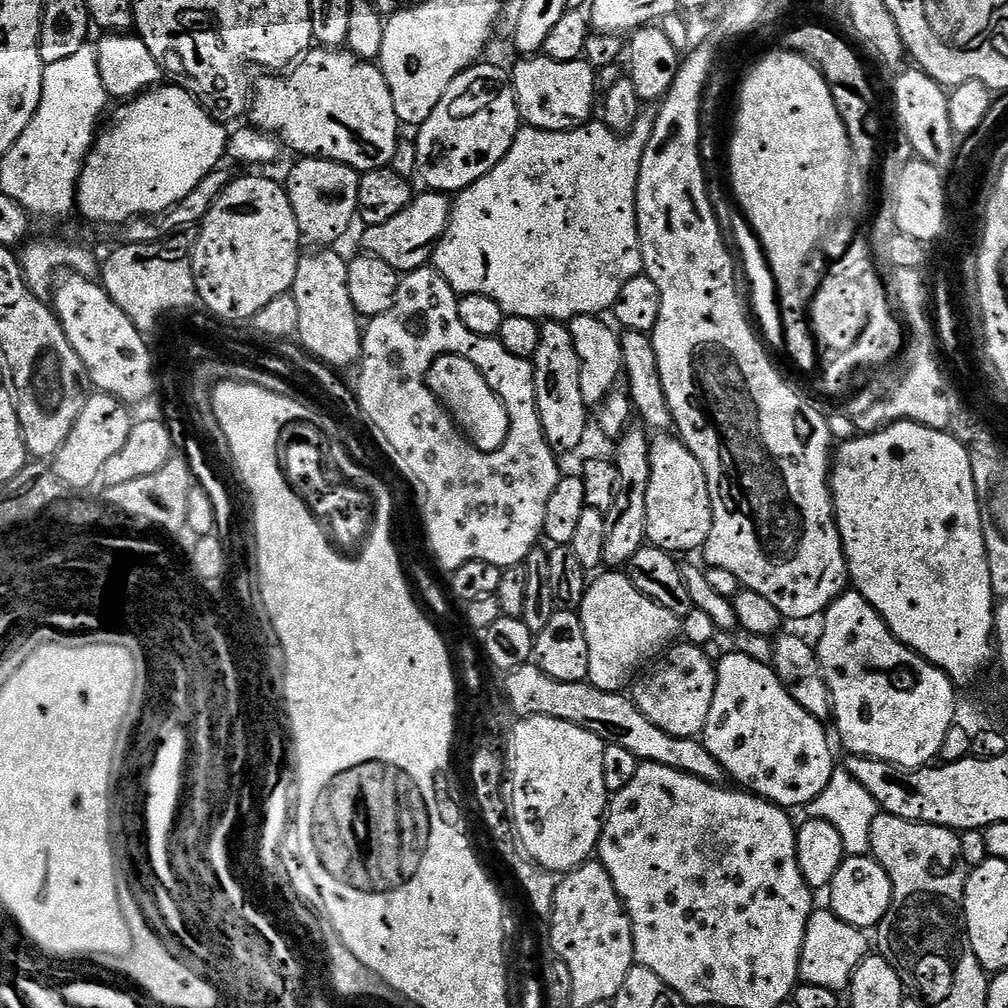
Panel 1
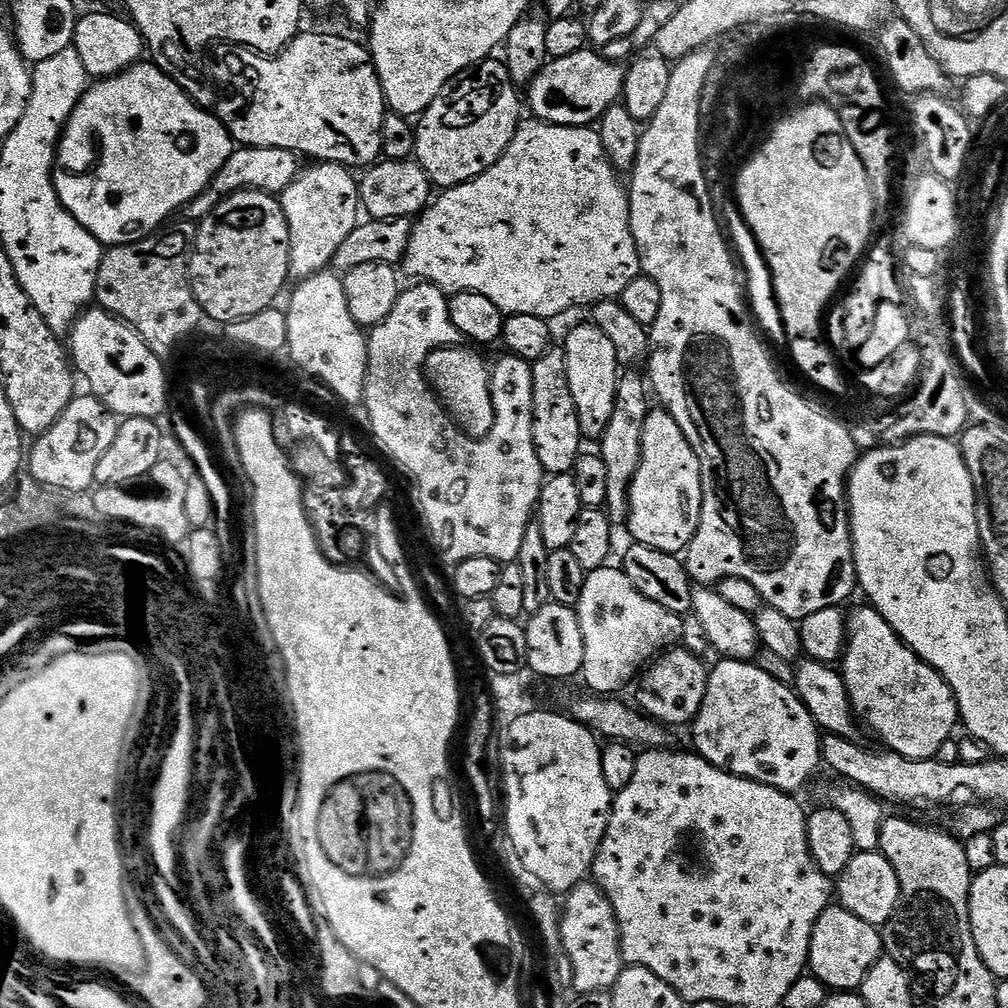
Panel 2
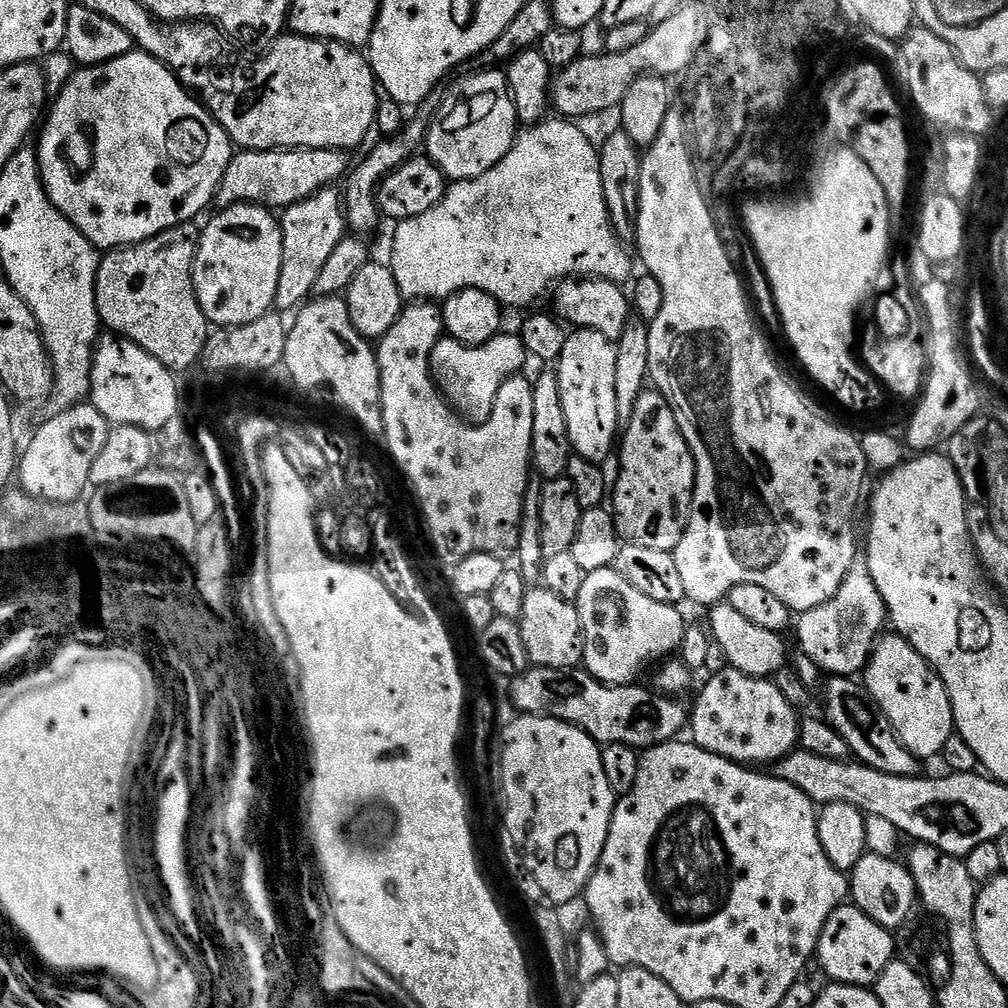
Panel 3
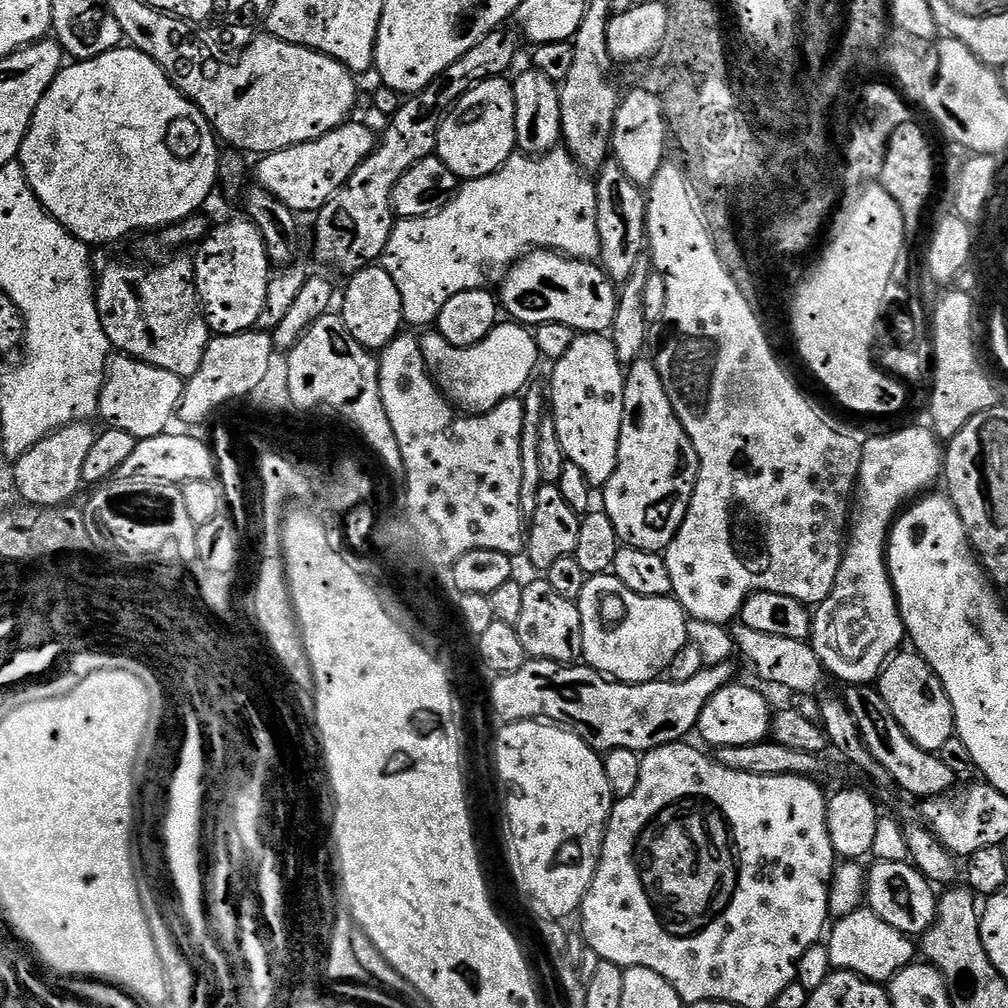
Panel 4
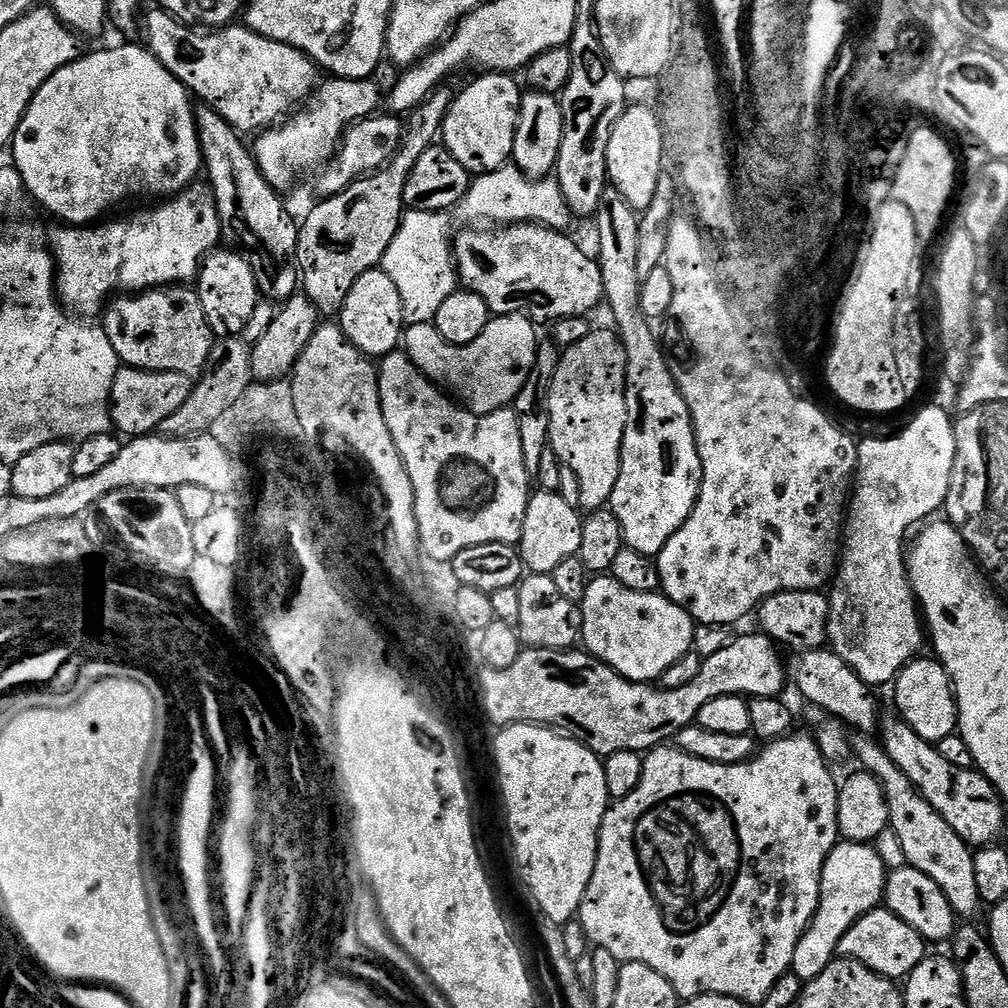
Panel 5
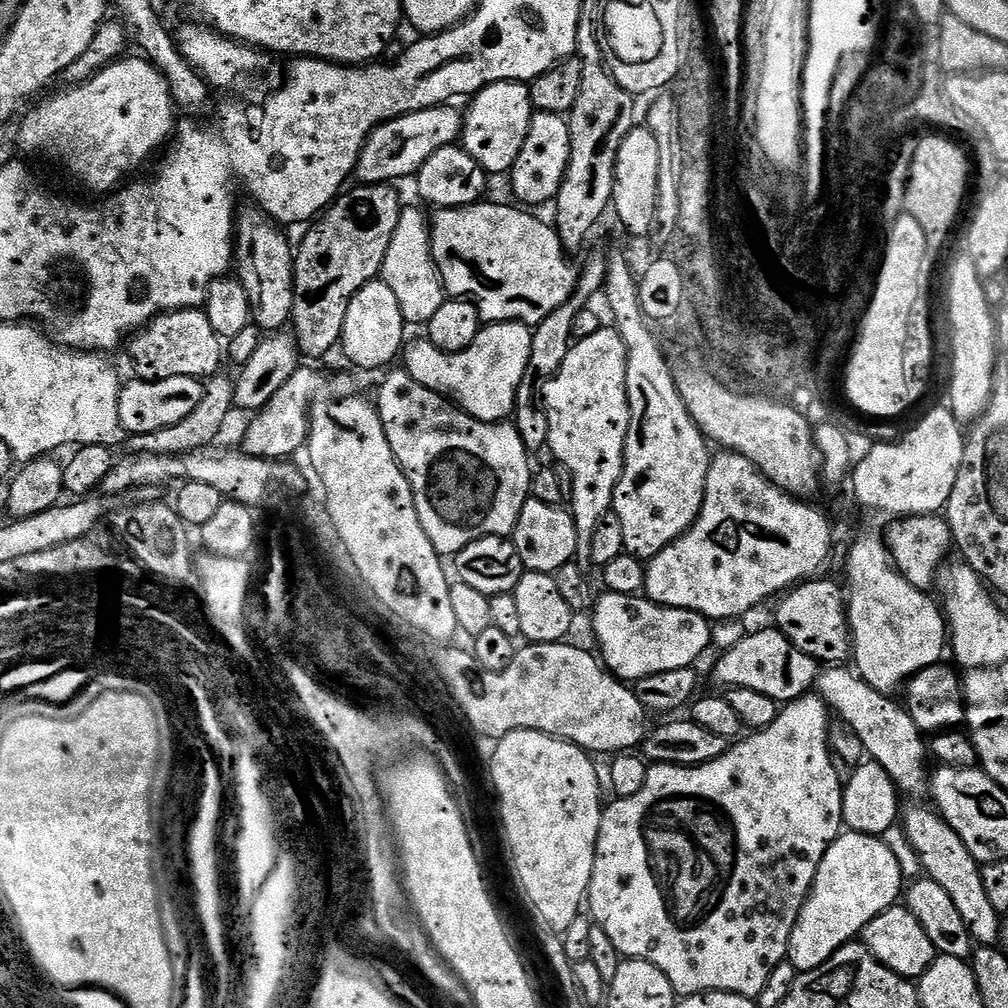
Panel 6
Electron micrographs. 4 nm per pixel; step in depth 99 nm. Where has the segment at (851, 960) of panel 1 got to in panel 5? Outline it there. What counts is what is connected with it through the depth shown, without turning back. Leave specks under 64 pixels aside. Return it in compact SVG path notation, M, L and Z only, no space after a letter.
M886 906L870 910L842 934L838 952L841 957L857 960L862 966L874 970L893 982L903 981L918 967L926 955L926 942L914 926L906 926L898 914L894 914Z

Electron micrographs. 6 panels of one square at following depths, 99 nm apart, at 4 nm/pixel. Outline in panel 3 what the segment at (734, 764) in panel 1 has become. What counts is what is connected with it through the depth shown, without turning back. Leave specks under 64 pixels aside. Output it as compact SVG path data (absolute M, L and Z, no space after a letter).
M731 666L722 669L720 673L709 675L706 680L704 689L696 696L696 705L690 708L691 739L699 748L745 766L772 766L794 751L800 739L800 720L797 709L792 708L786 698L782 698L779 683L759 676L747 676Z

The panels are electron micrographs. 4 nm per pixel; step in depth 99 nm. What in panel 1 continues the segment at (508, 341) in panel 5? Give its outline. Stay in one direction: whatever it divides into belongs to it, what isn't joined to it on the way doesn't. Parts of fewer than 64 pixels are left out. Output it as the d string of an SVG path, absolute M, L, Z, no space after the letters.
M440 356L428 371L428 389L444 405L449 416L456 422L457 428L472 445L483 452L493 452L506 442L508 437L508 415L506 406L494 394L490 382L478 370L474 362L465 356Z

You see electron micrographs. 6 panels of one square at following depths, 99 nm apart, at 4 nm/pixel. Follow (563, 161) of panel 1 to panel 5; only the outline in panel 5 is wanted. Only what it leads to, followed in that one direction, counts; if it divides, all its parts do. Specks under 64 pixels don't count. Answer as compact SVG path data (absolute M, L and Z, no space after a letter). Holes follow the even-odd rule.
M511 162L493 172L477 175L458 205L459 212L464 220L485 220L488 226L539 224L545 228L564 230L574 220L555 178L532 180ZM405 211L400 220L398 234L386 249L380 268L394 282L402 297L405 325L433 323L442 302L458 290L456 258L452 250L454 231L448 212Z

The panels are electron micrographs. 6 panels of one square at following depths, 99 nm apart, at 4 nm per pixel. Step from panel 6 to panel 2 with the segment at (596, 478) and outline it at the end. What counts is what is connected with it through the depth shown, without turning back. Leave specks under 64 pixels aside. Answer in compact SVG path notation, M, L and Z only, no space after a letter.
M595 323L580 324L568 337L562 341L564 357L566 358L566 374L570 374L570 394L574 394L574 406L578 406L578 426L585 438L598 438L610 426L610 414L614 414L616 401L616 381L622 375L622 365L618 362L618 354L614 342L602 334Z

